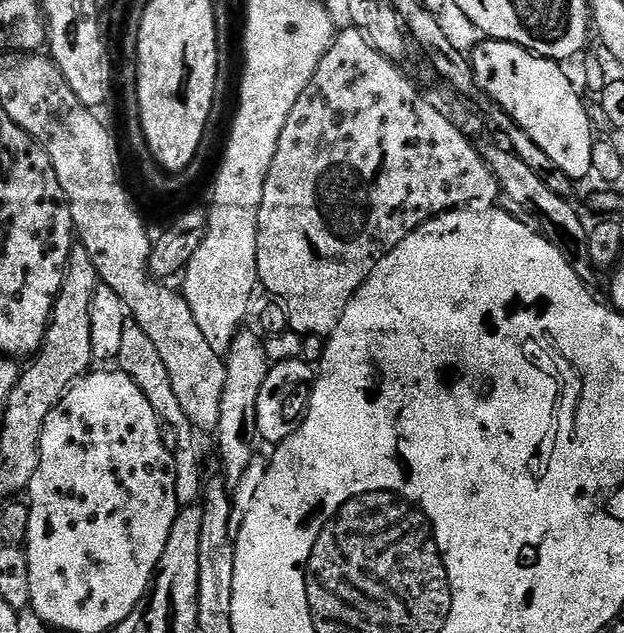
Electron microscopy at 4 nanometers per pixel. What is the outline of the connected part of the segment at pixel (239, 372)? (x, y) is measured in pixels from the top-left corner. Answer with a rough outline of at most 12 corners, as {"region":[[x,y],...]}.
{"region":[[242,331],[224,358],[215,430],[226,486],[259,445],[259,391],[271,362],[260,332]]}

